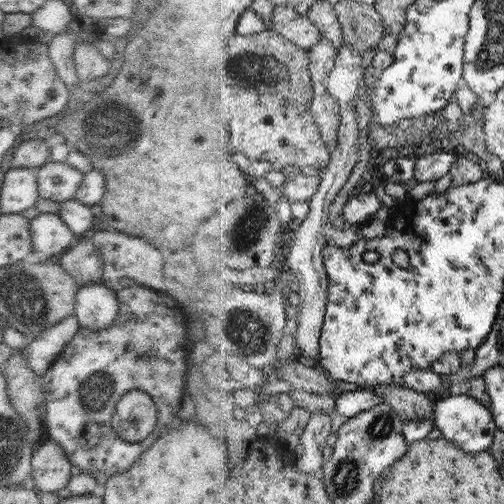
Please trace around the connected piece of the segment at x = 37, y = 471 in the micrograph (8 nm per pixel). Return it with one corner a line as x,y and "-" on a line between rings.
50,436
43,439
32,457
32,478
30,484
39,491
58,492
67,488
71,475
75,473
64,448

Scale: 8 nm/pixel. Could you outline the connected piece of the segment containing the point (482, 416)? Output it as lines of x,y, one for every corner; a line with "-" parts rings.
459,390
437,404
435,420
443,436
462,446
466,452
482,452
490,448
495,440
495,432
498,430
491,409
486,408
472,395

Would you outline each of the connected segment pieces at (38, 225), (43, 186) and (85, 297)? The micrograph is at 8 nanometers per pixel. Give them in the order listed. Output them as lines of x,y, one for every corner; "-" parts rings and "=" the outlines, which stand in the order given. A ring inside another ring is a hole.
40,213
30,220
30,238
33,253
53,259
60,252
72,247
76,236
68,225
54,213
=
66,162
44,163
37,173
39,196
58,203
74,199
84,173
=
102,282
80,285
74,313
79,327
89,330
110,328
119,312
116,295
117,291

